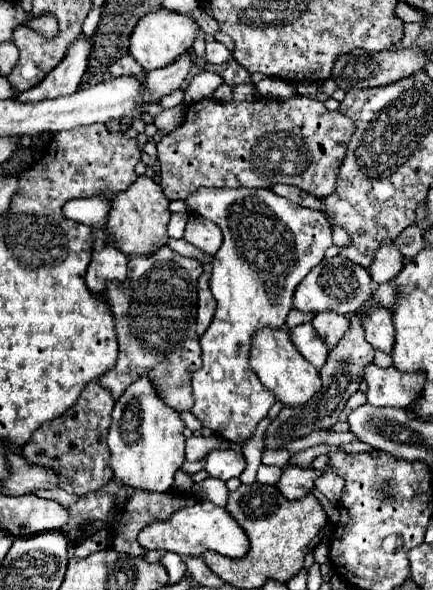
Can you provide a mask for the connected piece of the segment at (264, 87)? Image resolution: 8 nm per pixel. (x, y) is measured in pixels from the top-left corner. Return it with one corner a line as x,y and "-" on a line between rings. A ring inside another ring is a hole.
266,77
260,83
256,83
256,89
260,95
266,97
282,97
288,99
290,95
296,95
296,85
292,81
284,81
284,79
274,79
274,77

